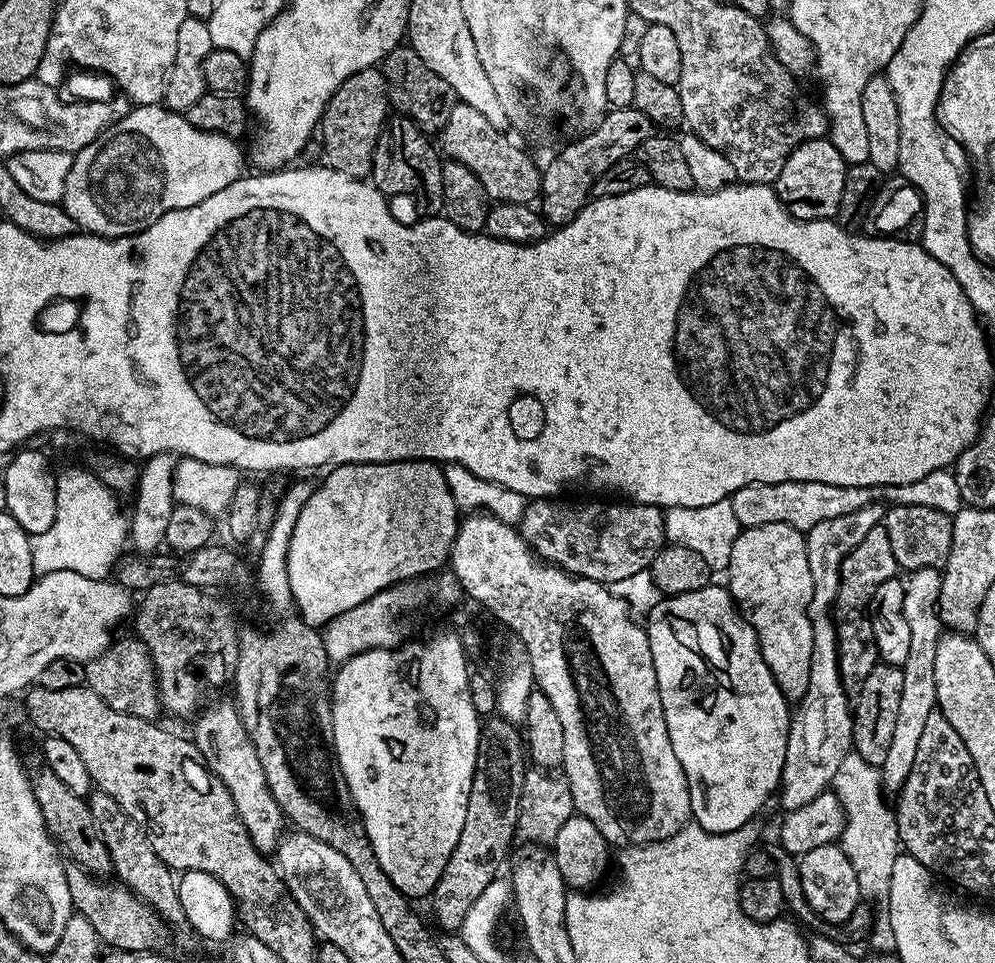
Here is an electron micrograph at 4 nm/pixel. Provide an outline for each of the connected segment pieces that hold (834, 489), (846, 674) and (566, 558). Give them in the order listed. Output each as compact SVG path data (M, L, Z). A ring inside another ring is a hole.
M951 467L939 468L926 478L918 478L913 484L885 484L883 488L866 486L830 486L826 482L778 482L777 484L751 484L742 486L730 497L735 517L741 529L766 526L770 522L782 522L808 533L818 522L838 518L841 514L854 514L862 506L884 501L889 505L913 504L930 506L930 510L942 510L953 517L959 508L965 507L962 490L958 490L958 478Z
M883 523L874 526L874 530L866 533L866 538L846 554L840 567L840 589L834 605L836 637L840 643L840 677L844 680L844 688L849 694L860 691L862 682L870 675L870 670L881 663L878 646L874 642L874 626L870 626L868 607L874 598L874 590L882 586L882 582L893 579L897 575L894 549L890 546Z
M532 498L525 503L524 513L518 525L518 531L521 538L525 540L532 551L545 560L547 564L555 564L557 568L563 572L569 572L572 576L581 576L587 580L593 580L605 586L614 586L622 578L630 578L630 574L638 574L639 572L647 572L652 567L652 560L655 558L660 549L665 547L666 539L664 534L664 512L657 508L654 504L637 504L635 502L620 502L624 504L599 504L596 500L588 500L585 504L563 504L560 498Z

